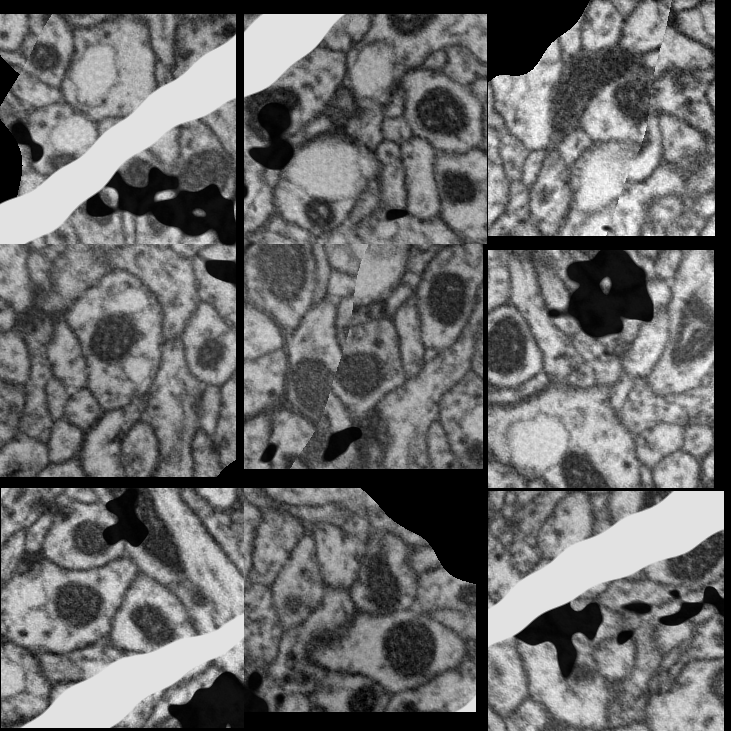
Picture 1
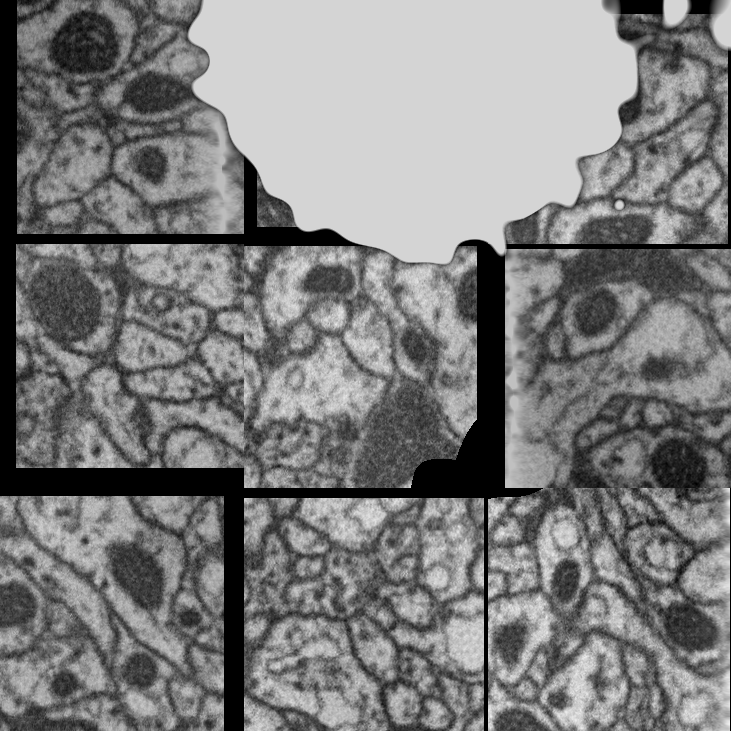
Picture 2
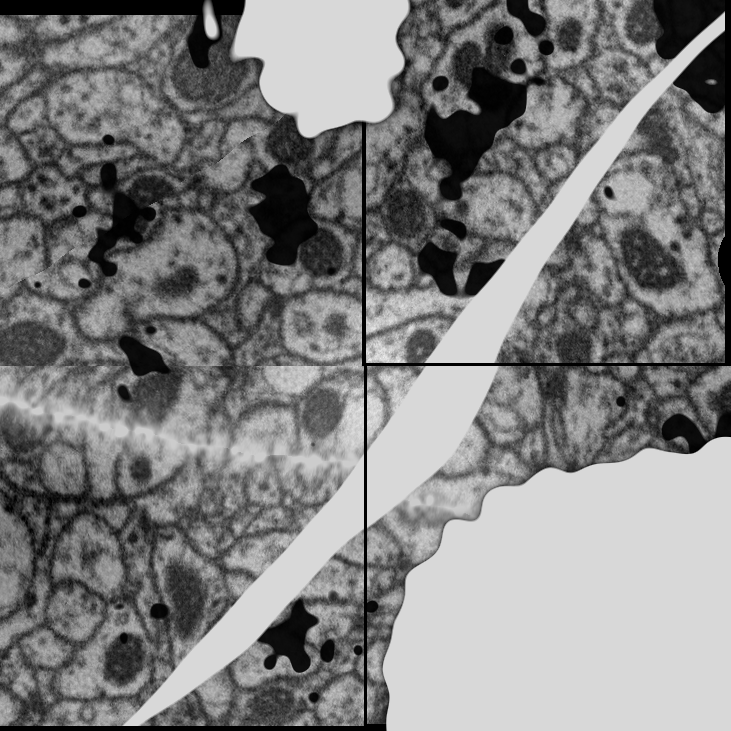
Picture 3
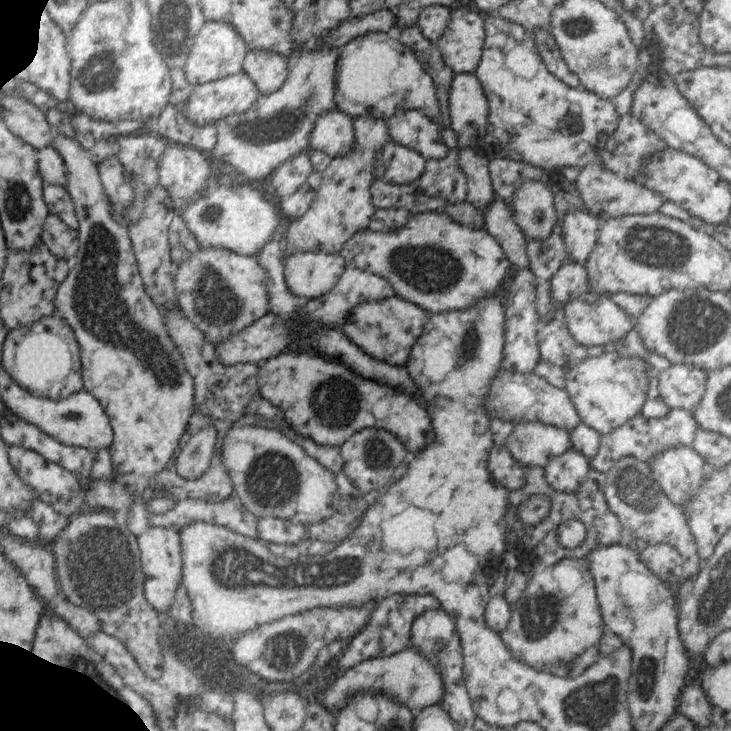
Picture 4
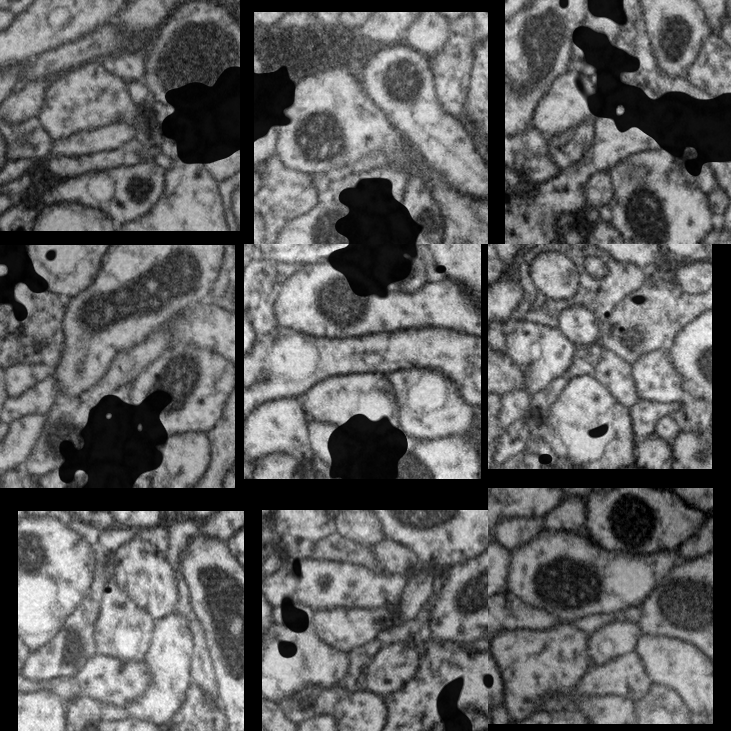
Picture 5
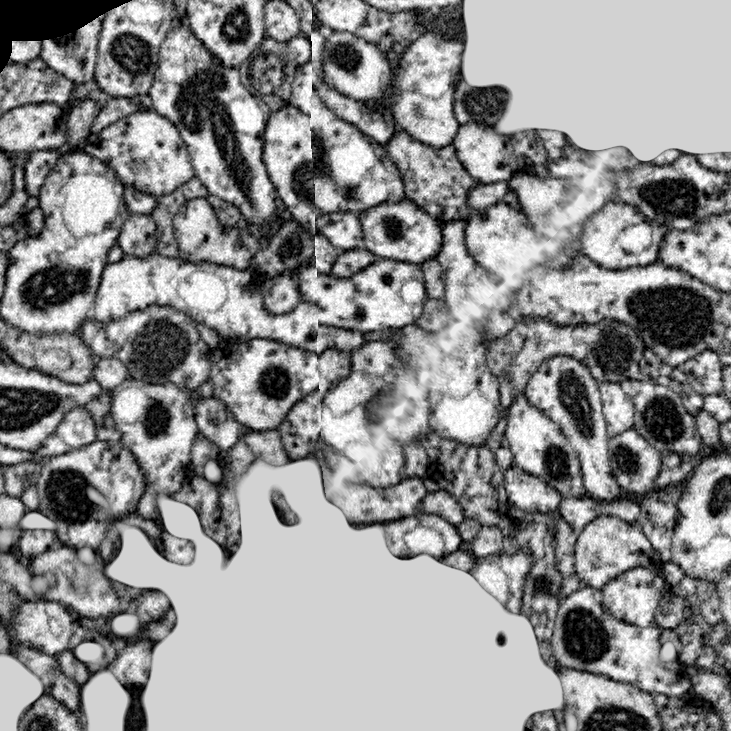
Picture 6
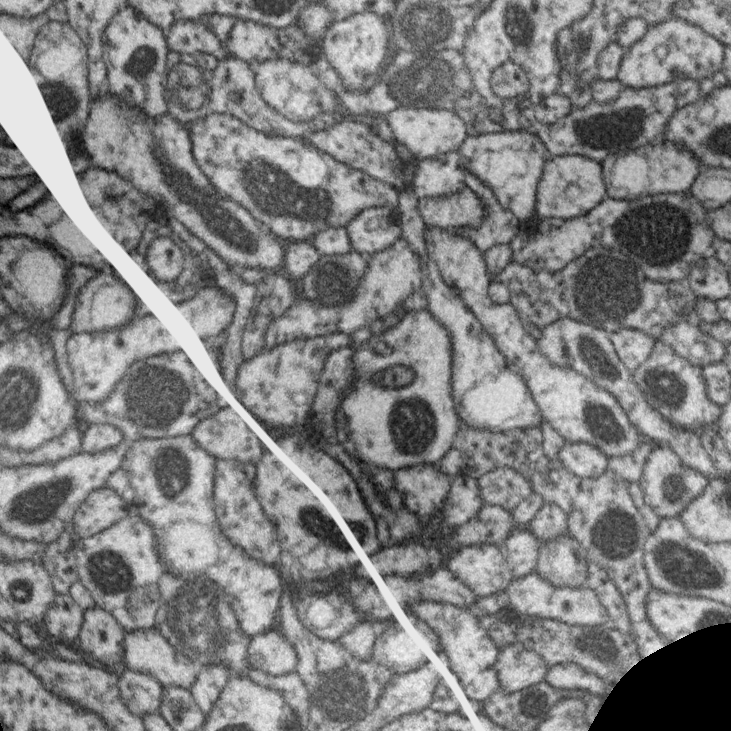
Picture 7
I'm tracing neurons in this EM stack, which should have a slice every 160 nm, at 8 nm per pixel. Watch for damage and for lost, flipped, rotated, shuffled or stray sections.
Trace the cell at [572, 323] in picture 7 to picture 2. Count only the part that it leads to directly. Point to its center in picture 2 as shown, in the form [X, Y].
[6, 615]

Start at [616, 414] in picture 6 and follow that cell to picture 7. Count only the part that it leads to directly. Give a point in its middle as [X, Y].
[633, 346]

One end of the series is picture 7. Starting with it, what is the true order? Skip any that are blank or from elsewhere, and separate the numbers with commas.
7, 6, 3, 5, 4, 2, 1

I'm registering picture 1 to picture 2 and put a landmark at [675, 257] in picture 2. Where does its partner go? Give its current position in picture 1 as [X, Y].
[549, 123]

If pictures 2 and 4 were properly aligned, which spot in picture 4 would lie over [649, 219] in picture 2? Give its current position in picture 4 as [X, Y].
[361, 264]

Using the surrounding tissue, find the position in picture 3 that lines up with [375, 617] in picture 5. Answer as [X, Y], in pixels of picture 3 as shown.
[350, 612]

